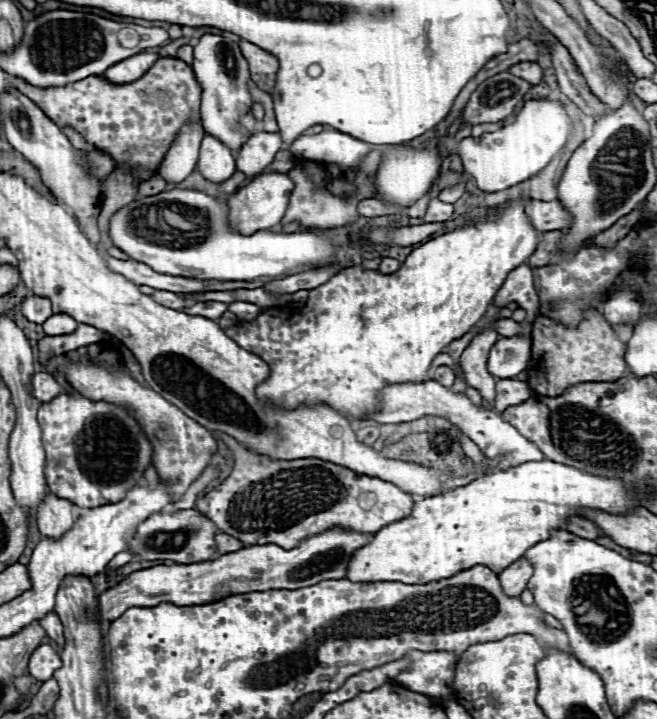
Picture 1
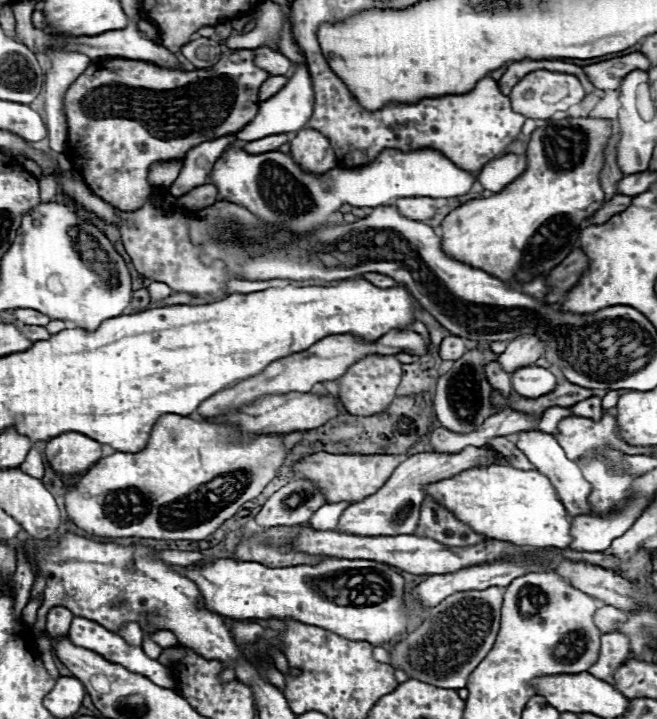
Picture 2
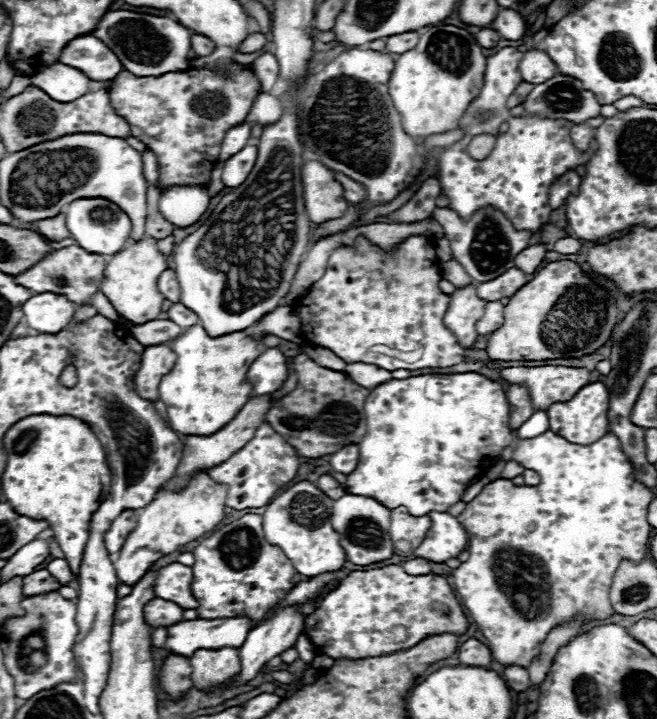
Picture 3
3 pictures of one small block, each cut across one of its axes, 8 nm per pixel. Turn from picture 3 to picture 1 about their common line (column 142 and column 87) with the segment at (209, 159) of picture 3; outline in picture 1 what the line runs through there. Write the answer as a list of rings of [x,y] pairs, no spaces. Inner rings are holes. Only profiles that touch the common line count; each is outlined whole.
[[[160,58],[142,78],[138,78],[130,84],[114,84],[100,76],[88,76],[88,78],[72,82],[64,88],[46,88],[46,90],[34,88],[16,76],[12,76],[12,84],[22,94],[26,94],[34,104],[38,104],[44,110],[44,114],[54,124],[58,124],[62,130],[66,126],[74,128],[88,144],[94,144],[102,154],[108,154],[110,158],[114,158],[116,168],[120,168],[120,170],[138,168],[140,170],[138,182],[146,182],[156,174],[164,154],[168,152],[170,144],[176,140],[182,126],[186,126],[188,122],[200,122],[202,88],[198,86],[198,80],[194,78],[192,66],[188,66],[180,58]]]

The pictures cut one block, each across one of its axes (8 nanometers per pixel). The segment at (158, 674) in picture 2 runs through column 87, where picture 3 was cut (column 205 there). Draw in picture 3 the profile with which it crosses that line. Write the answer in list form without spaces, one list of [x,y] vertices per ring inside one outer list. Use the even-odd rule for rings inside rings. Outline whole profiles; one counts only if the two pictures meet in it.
[[[248,616],[236,618],[196,618],[182,620],[168,628],[166,648],[174,654],[190,658],[200,648],[222,648],[232,646],[240,648],[248,636],[248,632],[258,622],[252,622]]]

